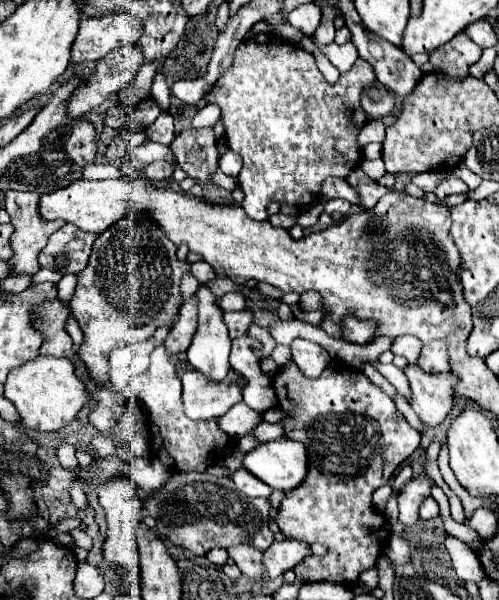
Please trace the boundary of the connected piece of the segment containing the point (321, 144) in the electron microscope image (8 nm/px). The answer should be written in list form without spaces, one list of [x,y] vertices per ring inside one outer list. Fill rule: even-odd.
[[[253,35],[245,39],[237,51],[229,71],[225,71],[213,89],[207,93],[207,103],[221,107],[225,121],[225,137],[229,147],[243,157],[243,169],[239,173],[239,185],[245,193],[241,207],[253,219],[267,219],[267,205],[271,201],[319,201],[321,183],[325,177],[347,177],[361,161],[361,149],[355,139],[359,129],[367,123],[367,115],[359,109],[359,95],[367,83],[375,81],[371,65],[357,59],[353,69],[339,77],[335,85],[327,85],[321,71],[315,65],[311,53],[299,45],[279,41],[275,35]]]

